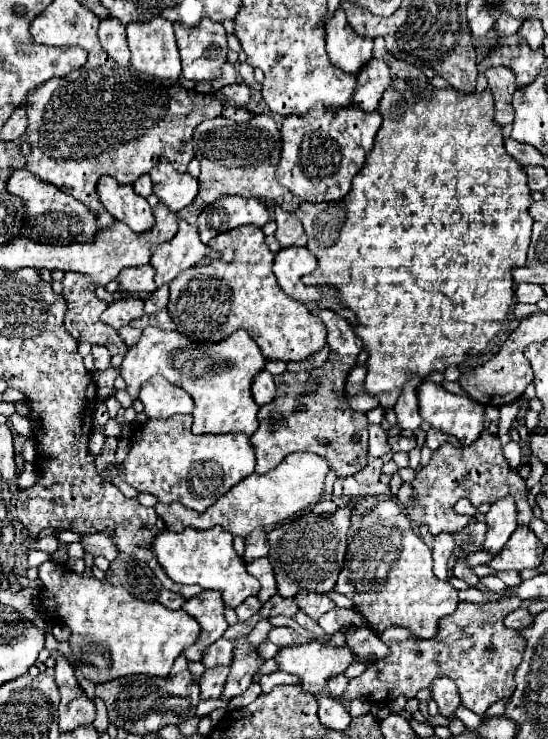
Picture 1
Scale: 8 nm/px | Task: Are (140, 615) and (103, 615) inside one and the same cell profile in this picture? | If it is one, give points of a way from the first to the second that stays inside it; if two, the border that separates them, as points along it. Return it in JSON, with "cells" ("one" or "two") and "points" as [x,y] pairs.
{"cells":"one","points":[[122,609]]}

